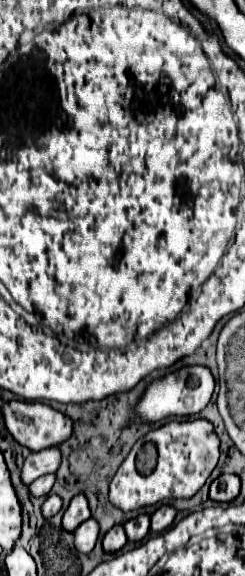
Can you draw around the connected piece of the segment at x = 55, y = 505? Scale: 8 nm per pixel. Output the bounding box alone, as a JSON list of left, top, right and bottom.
[42,495,62,517]

